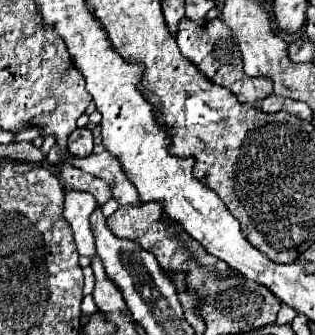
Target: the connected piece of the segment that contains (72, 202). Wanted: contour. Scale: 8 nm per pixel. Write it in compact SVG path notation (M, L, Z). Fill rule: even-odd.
M69 190L65 196L63 218L69 222L69 226L73 230L79 254L87 256L87 258L93 258L97 254L95 252L95 240L93 240L91 226L89 226L89 216L95 208L97 208L97 202L87 192Z

